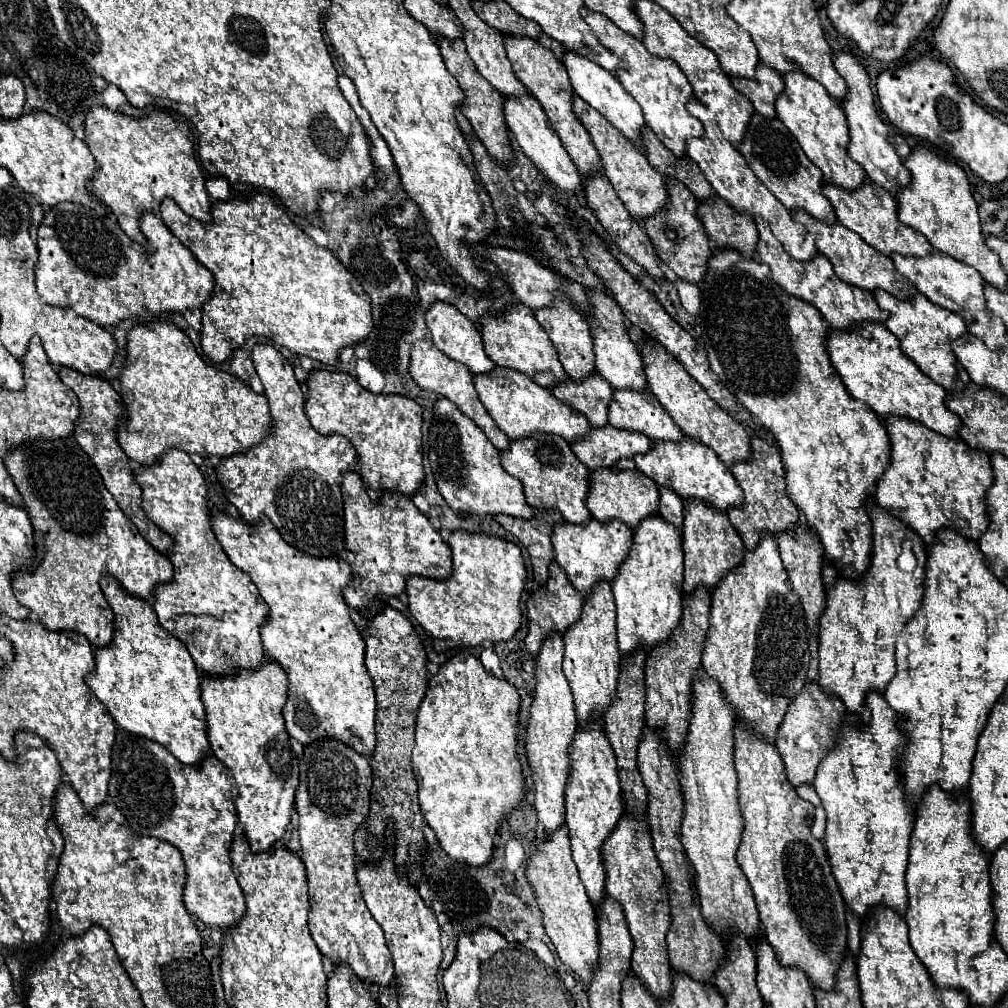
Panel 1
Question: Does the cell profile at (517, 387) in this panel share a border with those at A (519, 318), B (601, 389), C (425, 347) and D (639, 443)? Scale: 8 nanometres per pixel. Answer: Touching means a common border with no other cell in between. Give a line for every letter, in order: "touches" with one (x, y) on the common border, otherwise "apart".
A: touches (524, 375)
B: touches (571, 407)
C: touches (488, 412)
D: touches (583, 437)

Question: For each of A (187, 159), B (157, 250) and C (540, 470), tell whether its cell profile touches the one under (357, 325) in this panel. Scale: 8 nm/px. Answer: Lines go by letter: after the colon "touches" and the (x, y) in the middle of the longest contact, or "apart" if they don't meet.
A: touches (186, 213)
B: touches (192, 255)
C: apart

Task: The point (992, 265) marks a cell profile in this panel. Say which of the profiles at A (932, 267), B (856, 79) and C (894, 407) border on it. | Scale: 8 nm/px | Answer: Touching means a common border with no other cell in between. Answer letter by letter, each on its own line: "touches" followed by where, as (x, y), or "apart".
A: touches (963, 262)
B: touches (908, 171)
C: apart

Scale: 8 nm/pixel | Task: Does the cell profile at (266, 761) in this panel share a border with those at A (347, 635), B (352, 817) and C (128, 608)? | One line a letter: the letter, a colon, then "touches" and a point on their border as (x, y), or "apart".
A: touches (287, 693)
B: touches (298, 782)
C: touches (206, 716)

